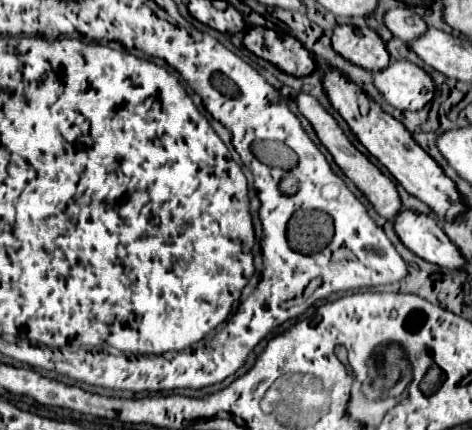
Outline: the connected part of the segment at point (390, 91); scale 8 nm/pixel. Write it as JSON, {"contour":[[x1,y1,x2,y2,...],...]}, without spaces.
{"contour":[[392,60,386,70,374,76,374,84,382,92,386,102,398,110,422,110,434,98,434,90,436,90,432,78,422,68,418,68,408,60]]}

